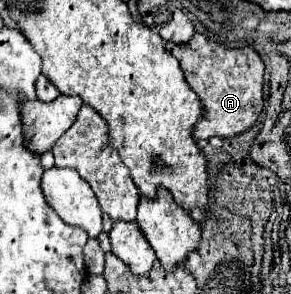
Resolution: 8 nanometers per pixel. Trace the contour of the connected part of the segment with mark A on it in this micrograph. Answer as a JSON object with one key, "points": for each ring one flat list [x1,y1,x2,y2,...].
{"points":[[196,33,194,39,174,45,166,43,166,49,178,59,184,69,188,85,200,97,204,115,194,125,194,139,210,139,210,137,234,137,254,125,262,111,262,77,264,63,252,47,244,49,226,49,206,35]]}

